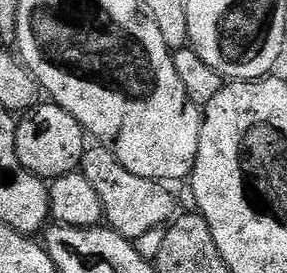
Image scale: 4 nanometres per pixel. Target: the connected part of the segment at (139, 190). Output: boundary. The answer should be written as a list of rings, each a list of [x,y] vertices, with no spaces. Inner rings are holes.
[[[102,146],[88,147],[83,154],[81,171],[93,190],[97,190],[101,197],[104,221],[117,234],[121,234],[127,240],[134,241],[141,238],[141,234],[149,234],[149,230],[164,227],[176,215],[175,200],[166,183],[149,178],[141,178],[137,174],[129,174],[125,166],[121,166],[115,160],[115,155],[109,148]]]

